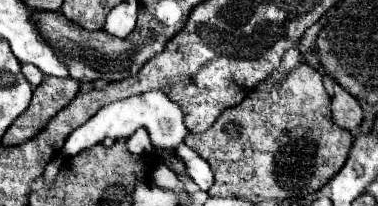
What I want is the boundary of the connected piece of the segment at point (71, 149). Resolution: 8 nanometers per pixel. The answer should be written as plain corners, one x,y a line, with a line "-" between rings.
154,89
154,91
146,91
146,93
140,93
140,95
134,95
128,99
120,99
120,101
114,101
114,103
102,107
88,123
84,123
76,131
72,131
72,135
66,139
66,143
62,147
62,155
74,157
74,155
82,153
84,149
102,143
104,139
122,139
122,137
126,139
140,127
144,127
148,131
154,149
170,151
170,153
174,153
176,147
180,143
184,143
184,139
188,135
188,129
184,125
184,111
180,109
180,105
174,103
164,89

